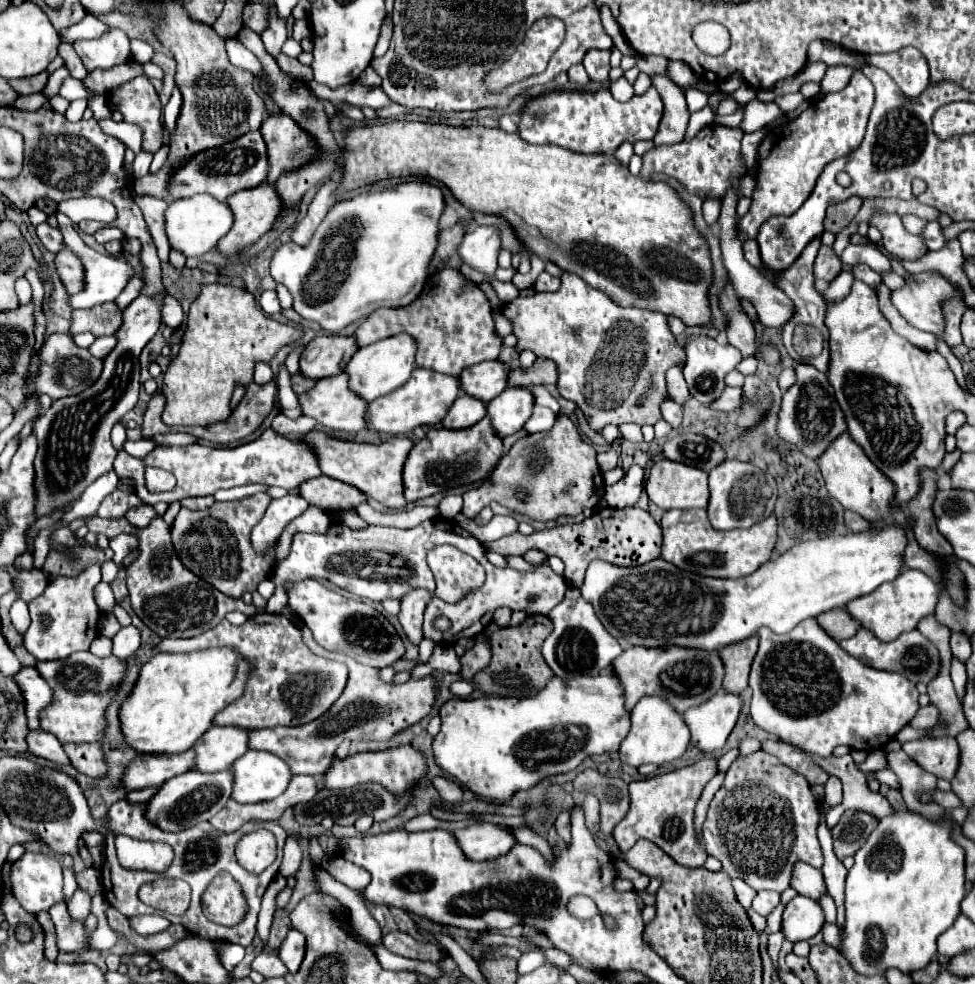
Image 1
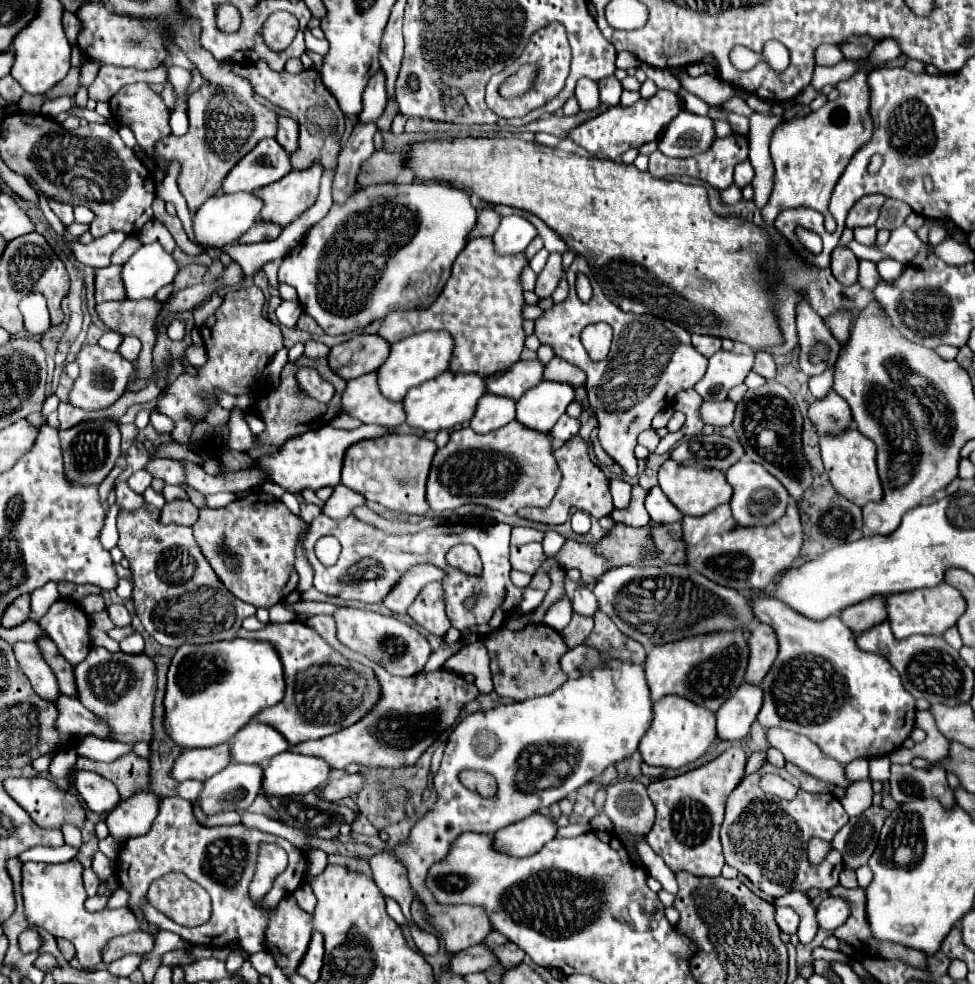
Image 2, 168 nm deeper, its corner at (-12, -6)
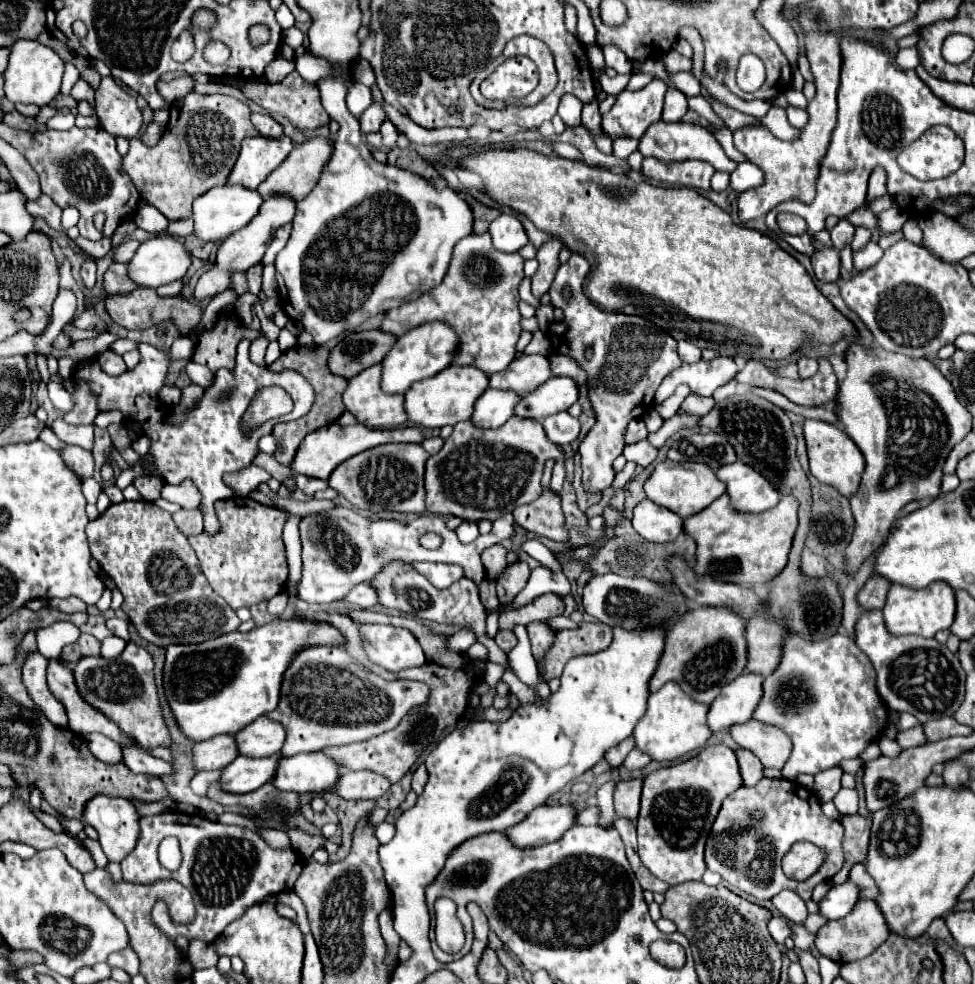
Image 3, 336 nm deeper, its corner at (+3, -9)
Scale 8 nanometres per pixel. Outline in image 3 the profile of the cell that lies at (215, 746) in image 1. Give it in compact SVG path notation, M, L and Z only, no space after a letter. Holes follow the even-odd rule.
M260 717L236 735L238 751L248 757L266 757L282 749L286 739L286 727L268 717Z

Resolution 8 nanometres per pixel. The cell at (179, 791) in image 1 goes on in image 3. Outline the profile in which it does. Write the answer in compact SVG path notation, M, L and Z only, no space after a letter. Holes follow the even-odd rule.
M282 753L252 759L246 755L236 757L228 767L222 769L222 789L230 793L250 793L270 783L276 773L276 763L282 759Z

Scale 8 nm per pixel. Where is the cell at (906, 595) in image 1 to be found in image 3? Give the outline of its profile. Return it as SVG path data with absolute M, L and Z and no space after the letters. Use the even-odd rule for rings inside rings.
M896 583L888 591L888 601L884 605L886 627L892 635L922 635L934 637L942 629L950 629L956 615L956 599L954 589L948 583L930 583L920 591L912 591L912 587L896 587Z

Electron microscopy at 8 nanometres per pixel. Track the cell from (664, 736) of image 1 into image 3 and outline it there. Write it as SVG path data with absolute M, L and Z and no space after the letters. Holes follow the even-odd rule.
M666 683L660 691L648 697L648 709L640 723L634 729L636 747L646 751L656 761L672 761L686 753L704 747L712 737L712 731L706 723L708 705L696 703L692 697L684 695L678 683Z

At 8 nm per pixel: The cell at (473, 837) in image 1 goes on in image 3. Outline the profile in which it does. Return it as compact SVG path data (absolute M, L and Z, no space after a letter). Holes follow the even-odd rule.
M586 801L556 803L536 807L522 823L508 829L508 837L518 847L536 847L554 843L576 823L576 817L588 807Z

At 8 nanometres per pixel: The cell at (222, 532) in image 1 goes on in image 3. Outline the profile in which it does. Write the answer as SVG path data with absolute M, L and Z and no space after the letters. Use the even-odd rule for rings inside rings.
M250 497L216 501L216 513L222 523L222 529L216 535L202 533L188 539L210 587L232 609L252 607L272 599L284 589L288 579L288 563L282 543L282 529L288 515L280 509L252 501Z

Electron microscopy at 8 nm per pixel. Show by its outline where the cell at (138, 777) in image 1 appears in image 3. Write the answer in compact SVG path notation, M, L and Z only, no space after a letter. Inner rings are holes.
M218 735L216 739L208 739L204 743L194 745L194 763L198 771L224 769L238 755L240 753L236 751L236 741L228 735Z

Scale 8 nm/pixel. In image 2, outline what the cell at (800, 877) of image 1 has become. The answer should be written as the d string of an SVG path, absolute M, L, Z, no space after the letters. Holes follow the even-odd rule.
M843 886L829 888L829 896L843 896L850 905L851 914L847 921L835 930L835 936L849 942L861 956L877 956L887 960L903 960L905 964L911 964L915 968L927 968L927 956L921 950L913 950L907 946L899 946L893 942L881 942L871 936L871 930L865 920L865 890L847 890Z

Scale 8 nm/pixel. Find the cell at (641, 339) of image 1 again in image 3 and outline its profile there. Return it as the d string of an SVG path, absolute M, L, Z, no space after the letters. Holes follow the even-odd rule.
M572 253L572 257L564 265L560 265L548 293L554 299L554 307L560 307L564 311L564 321L550 327L550 337L558 353L576 357L576 361L588 371L590 385L594 379L590 401L596 411L596 425L580 443L578 453L582 457L584 491L602 493L614 481L612 461L624 449L624 429L628 421L634 419L634 411L636 417L640 417L642 411L646 411L646 407L654 403L658 385L668 373L678 369L682 361L676 353L676 341L664 329L658 331L658 327L644 317L606 313L592 305L582 291L582 283L588 273L590 263L578 253ZM566 287L570 289L570 299L564 297ZM586 349L592 351L592 359L584 359Z

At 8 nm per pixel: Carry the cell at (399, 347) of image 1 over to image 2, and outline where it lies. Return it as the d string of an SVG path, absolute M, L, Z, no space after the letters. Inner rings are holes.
M419 332L419 334L407 336L403 340L391 344L391 352L389 352L387 360L377 368L379 390L389 400L401 402L409 388L419 386L425 380L431 380L449 368L451 350L453 350L453 340L447 332Z

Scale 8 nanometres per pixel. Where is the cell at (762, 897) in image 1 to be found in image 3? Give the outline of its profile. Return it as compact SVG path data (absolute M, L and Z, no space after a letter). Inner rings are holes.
M778 915L770 919L770 923L768 923L768 931L770 931L770 935L774 937L776 943L784 943L784 941L792 935L792 929L790 929L790 925L788 925L788 919L778 917Z

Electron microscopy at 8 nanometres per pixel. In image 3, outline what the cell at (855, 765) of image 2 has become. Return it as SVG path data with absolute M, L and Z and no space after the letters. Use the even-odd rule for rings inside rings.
M830 767L826 771L820 771L814 779L814 791L818 795L818 799L822 803L832 801L836 797L836 793L840 791L840 777L842 777L842 769L840 767Z

